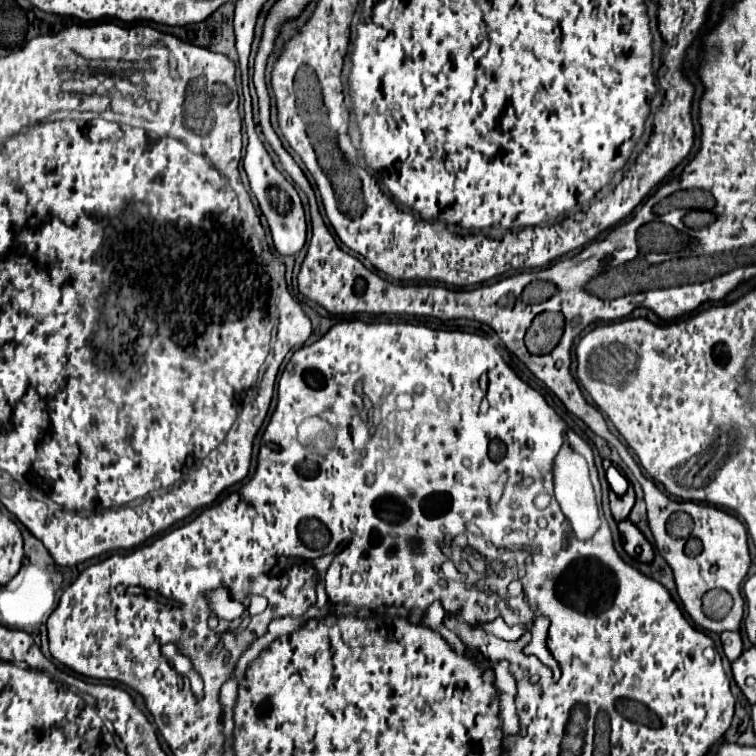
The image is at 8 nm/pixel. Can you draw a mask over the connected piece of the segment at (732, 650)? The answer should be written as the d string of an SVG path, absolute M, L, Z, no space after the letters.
M722 632L720 634L722 644L724 644L724 654L728 656L730 662L734 662L742 654L742 634L736 632Z

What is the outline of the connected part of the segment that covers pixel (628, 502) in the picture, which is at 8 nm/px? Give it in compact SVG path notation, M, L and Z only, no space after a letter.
M630 486L624 496L616 496L612 491L609 494L610 509L612 514L614 514L614 520L624 520L628 518L632 506L634 506L634 488Z

